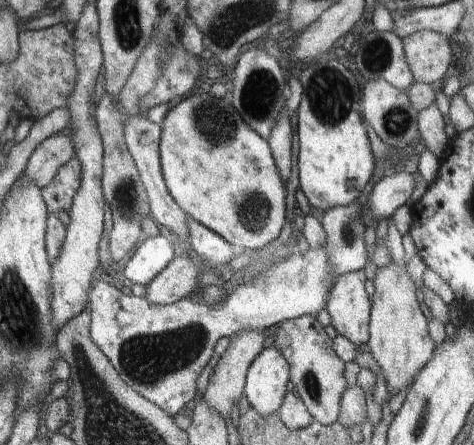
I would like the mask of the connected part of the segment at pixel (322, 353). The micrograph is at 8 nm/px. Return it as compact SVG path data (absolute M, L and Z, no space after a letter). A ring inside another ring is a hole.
M313 316L283 320L277 326L274 346L289 364L289 379L295 394L301 398L311 417L325 426L337 422L341 397L347 391L345 363L335 355L333 341L319 320Z

